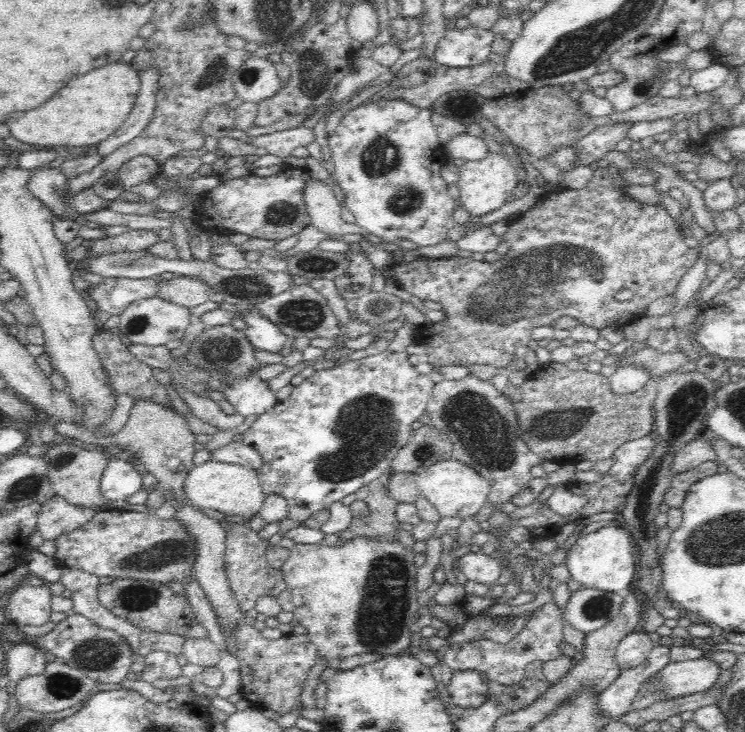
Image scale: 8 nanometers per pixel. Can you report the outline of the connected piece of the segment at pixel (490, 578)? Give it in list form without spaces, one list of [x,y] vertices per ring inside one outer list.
[[[463,551],[457,558],[460,561],[459,568],[466,575],[467,580],[484,584],[488,588],[498,584],[498,578],[503,570],[499,561],[493,556],[485,556],[481,552],[471,554]]]

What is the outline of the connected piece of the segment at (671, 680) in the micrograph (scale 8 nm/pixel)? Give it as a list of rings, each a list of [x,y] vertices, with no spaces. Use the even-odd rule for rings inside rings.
[[[711,658],[670,662],[657,672],[670,696],[703,693],[716,686],[722,669]]]

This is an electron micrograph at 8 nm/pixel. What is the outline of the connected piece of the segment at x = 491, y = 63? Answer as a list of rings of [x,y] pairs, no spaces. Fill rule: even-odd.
[[[495,37],[491,46],[492,52],[490,53],[488,60],[482,64],[466,68],[450,68],[439,65],[435,60],[415,59],[406,63],[400,72],[393,78],[392,84],[390,84],[386,90],[382,90],[375,96],[402,97],[406,102],[412,104],[412,106],[417,106],[421,109],[430,109],[440,97],[444,96],[444,94],[450,94],[450,92],[462,92],[462,90],[477,93],[478,86],[488,84],[495,76],[504,75],[510,77],[510,75],[506,74],[504,63],[512,43],[513,41]],[[416,72],[420,72],[420,74],[424,76],[424,82],[422,82],[422,84],[410,84],[410,86],[404,86],[404,84],[402,84],[402,79]]]

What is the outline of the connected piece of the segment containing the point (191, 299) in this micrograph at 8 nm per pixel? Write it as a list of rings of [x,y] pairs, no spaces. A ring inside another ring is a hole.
[[[175,276],[166,284],[159,285],[157,295],[168,302],[194,308],[209,300],[211,290],[209,286],[200,279],[194,277]]]

